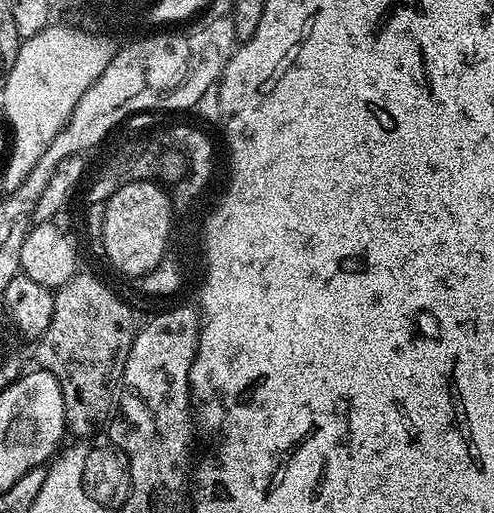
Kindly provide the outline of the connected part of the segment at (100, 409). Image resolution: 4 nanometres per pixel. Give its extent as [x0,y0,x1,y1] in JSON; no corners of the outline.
[35,271,135,437]

